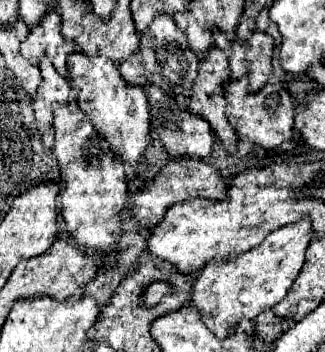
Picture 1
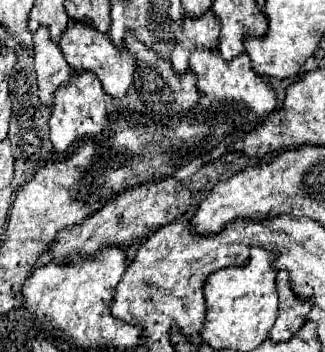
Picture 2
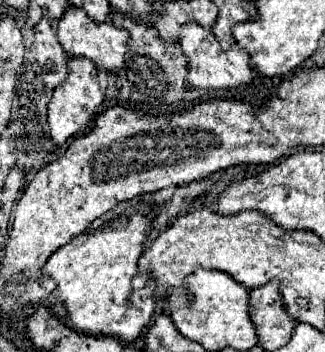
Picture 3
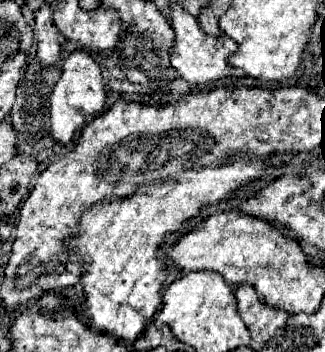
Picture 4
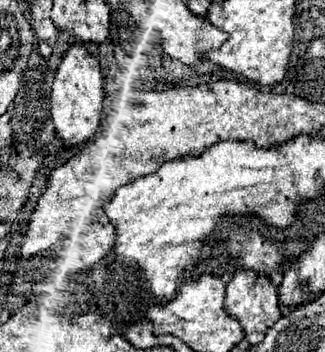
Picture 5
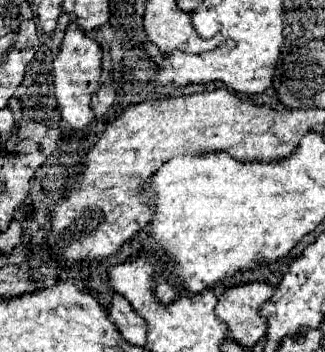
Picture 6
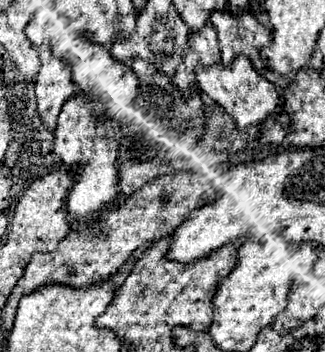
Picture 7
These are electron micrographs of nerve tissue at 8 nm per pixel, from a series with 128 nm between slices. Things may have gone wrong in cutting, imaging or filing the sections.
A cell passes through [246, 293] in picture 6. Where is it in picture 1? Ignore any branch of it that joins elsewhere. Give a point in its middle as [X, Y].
[318, 274]

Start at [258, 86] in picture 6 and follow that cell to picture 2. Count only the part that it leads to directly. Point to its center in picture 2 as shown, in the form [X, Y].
[300, 7]

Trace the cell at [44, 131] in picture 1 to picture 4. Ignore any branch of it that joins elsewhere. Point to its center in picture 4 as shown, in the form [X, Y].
[49, 43]

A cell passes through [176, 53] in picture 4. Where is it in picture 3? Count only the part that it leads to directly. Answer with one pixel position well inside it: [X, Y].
[209, 68]

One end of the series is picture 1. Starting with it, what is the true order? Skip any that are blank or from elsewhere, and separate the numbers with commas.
1, 7, 2, 3, 4, 5, 6

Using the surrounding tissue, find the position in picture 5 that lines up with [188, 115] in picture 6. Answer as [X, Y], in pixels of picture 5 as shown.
[189, 110]

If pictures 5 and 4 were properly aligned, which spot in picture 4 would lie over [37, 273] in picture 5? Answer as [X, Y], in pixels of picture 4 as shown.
[38, 268]

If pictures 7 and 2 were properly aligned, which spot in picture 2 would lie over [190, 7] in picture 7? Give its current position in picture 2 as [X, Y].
[193, 11]

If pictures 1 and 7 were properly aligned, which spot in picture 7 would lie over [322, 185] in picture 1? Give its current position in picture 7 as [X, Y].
[319, 181]

